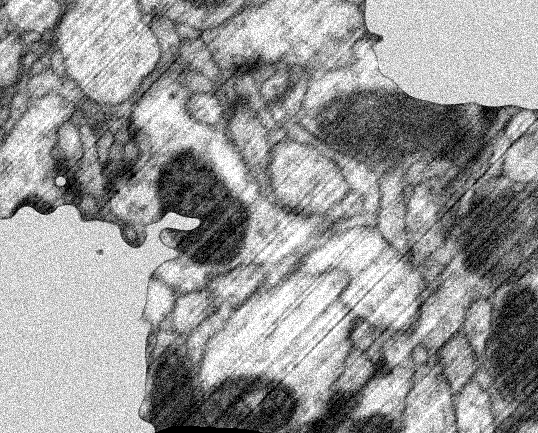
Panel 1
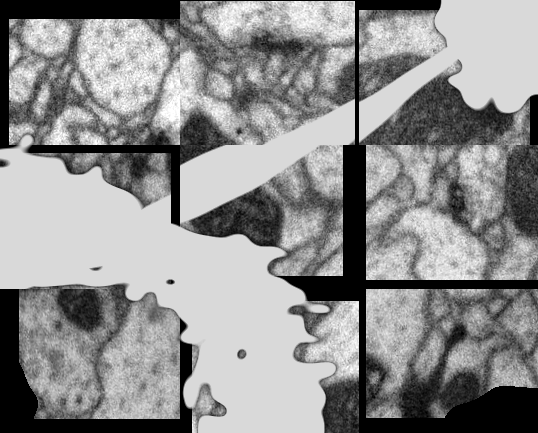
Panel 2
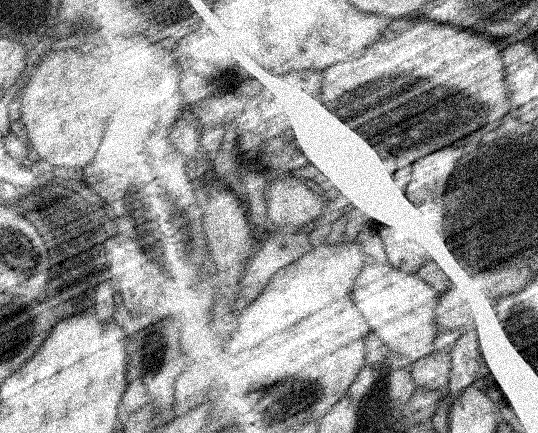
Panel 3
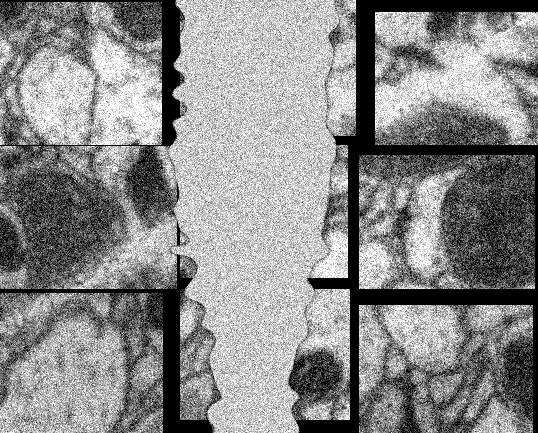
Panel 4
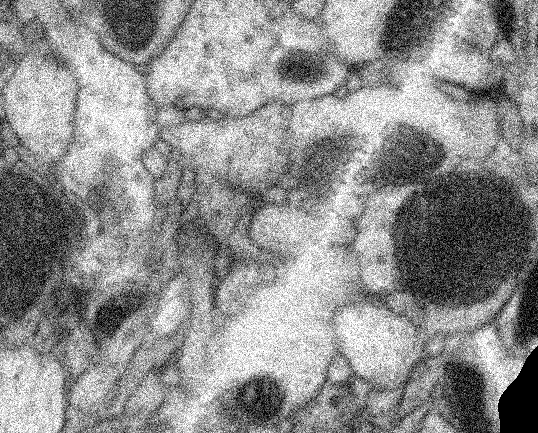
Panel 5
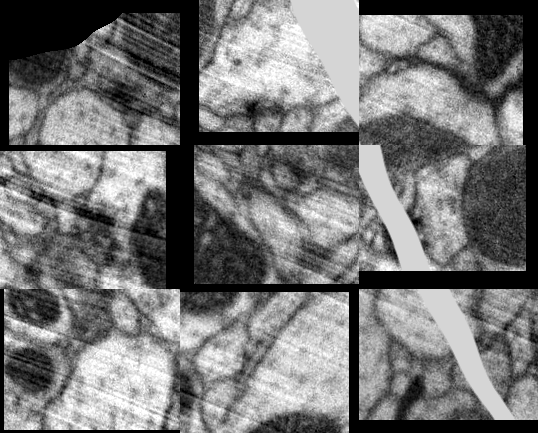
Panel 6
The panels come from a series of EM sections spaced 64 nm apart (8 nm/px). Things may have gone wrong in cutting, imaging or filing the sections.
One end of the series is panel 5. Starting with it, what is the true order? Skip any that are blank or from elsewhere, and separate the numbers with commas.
5, 4, 3, 6, 2, 1

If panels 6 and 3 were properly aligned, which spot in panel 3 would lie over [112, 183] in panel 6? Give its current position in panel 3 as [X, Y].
[112, 150]

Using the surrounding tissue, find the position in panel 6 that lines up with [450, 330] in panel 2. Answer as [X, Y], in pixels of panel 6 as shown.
[403, 380]

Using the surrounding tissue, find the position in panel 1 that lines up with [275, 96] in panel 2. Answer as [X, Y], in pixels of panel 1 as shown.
[264, 127]

